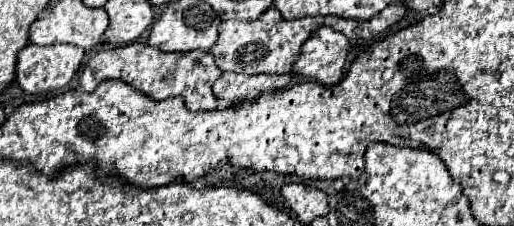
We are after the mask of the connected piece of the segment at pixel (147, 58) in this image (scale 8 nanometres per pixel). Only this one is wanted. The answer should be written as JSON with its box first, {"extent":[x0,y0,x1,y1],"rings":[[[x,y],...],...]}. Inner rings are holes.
{"extent":[79,43,223,111],"rings":[[[129,43],[93,55],[79,77],[79,87],[83,91],[95,91],[97,85],[107,79],[121,79],[157,101],[181,95],[189,111],[203,111],[217,107],[217,97],[213,95],[211,85],[221,77],[221,73],[223,71],[215,65],[215,57],[209,51],[163,53],[147,43]]]}

